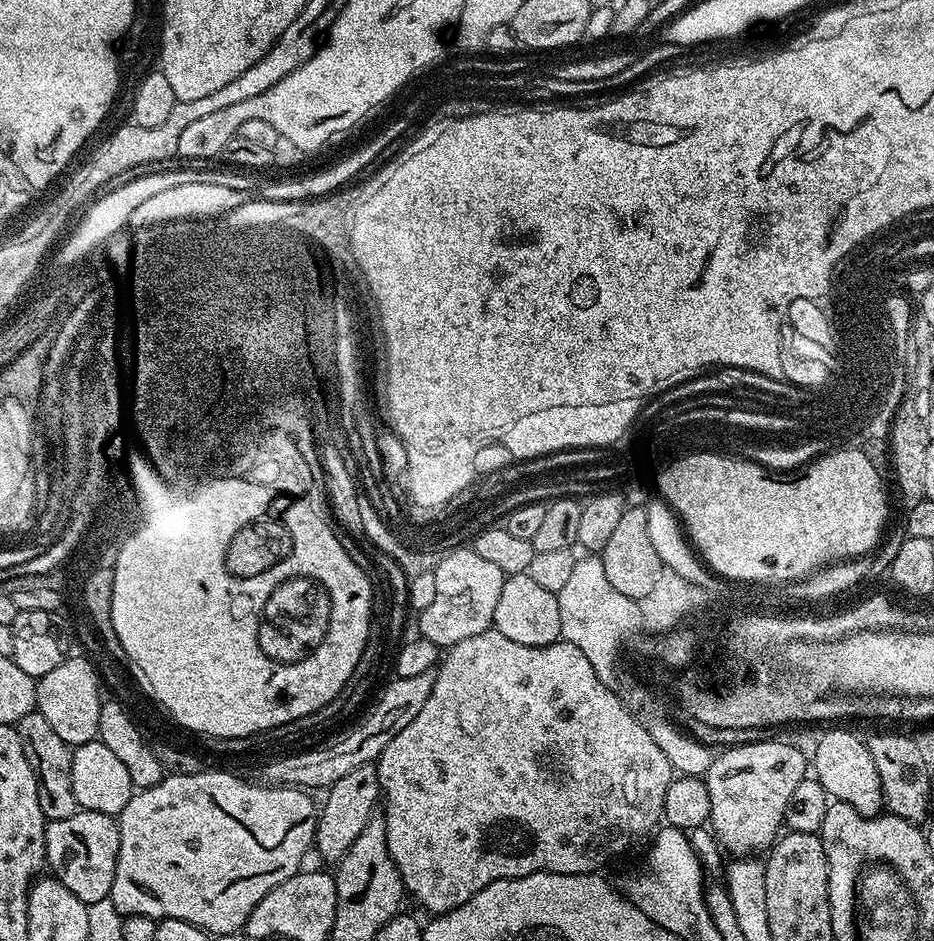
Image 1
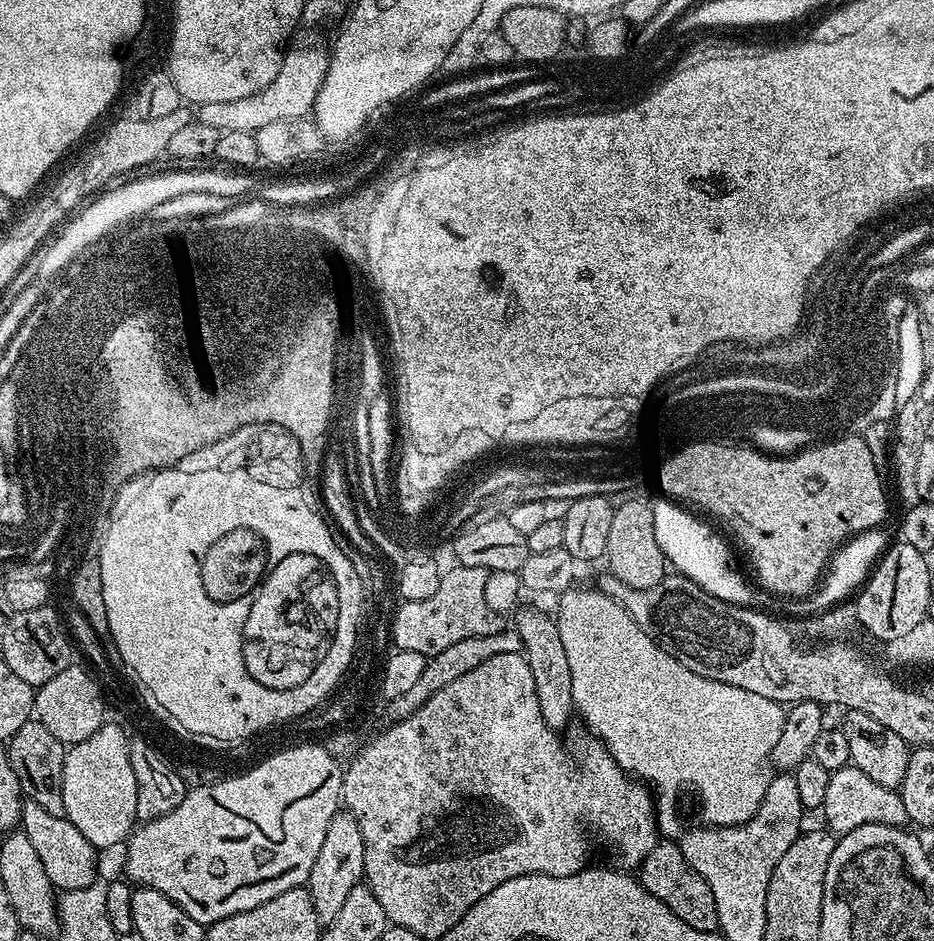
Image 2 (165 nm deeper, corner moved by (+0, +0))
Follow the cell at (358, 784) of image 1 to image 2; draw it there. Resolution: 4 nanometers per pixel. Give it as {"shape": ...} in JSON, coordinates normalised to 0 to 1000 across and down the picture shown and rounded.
{"shape":[[[361,861],[358,869],[353,869],[353,878],[340,903],[340,912],[336,912],[336,925],[332,925],[328,940],[332,959],[336,959],[336,971],[343,977],[344,983],[358,980],[358,974],[366,967],[375,946],[390,935],[391,912],[392,903],[388,895],[388,884],[383,882],[383,874],[376,863]]]}

